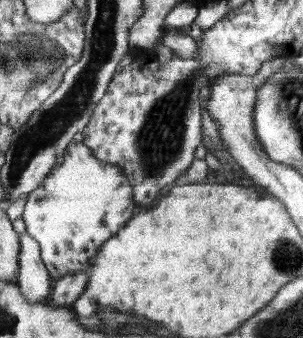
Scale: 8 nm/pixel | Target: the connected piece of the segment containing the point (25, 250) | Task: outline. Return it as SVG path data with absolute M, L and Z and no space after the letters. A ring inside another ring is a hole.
M27 232L20 234L22 245L20 269L16 282L25 300L43 302L51 294L51 275L42 257L39 241Z

